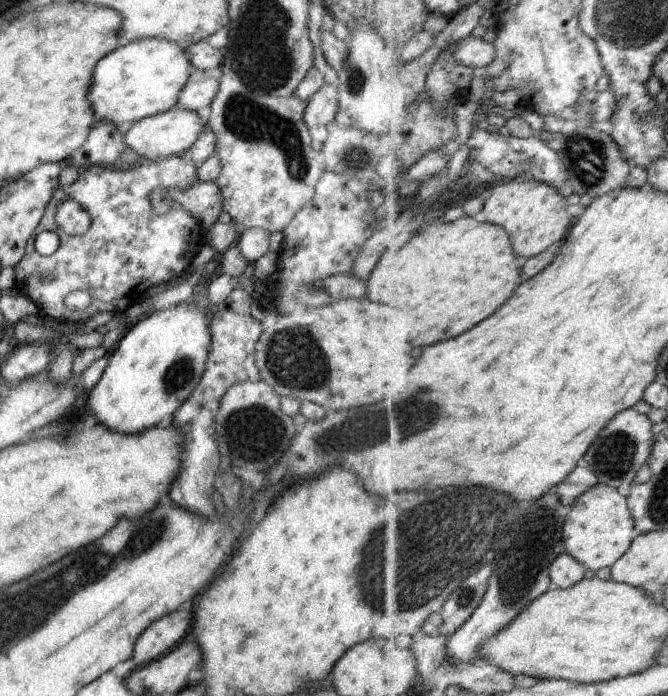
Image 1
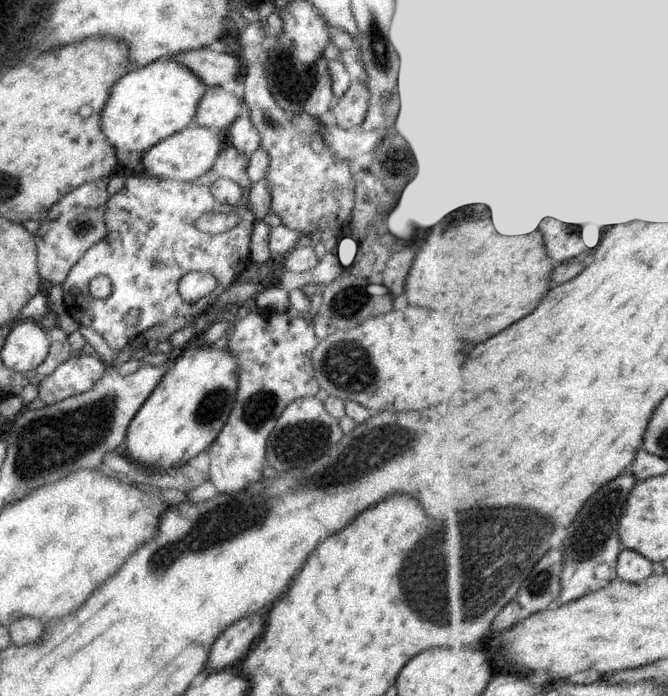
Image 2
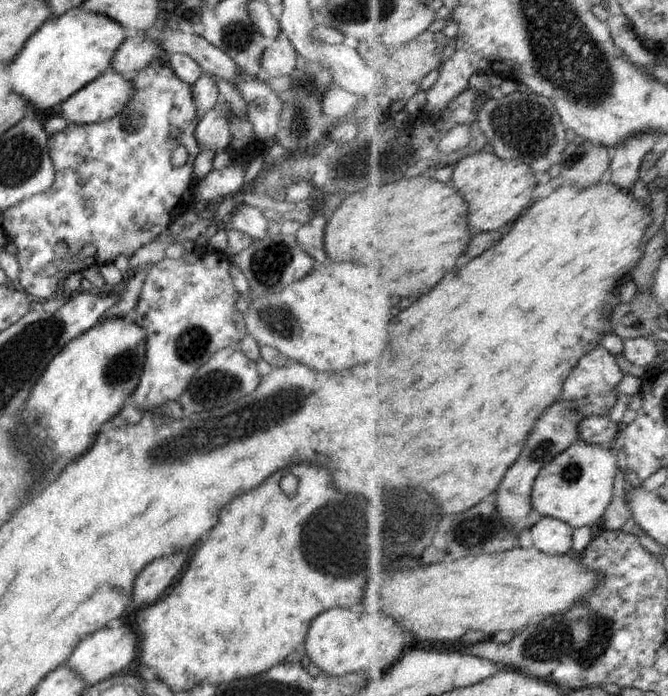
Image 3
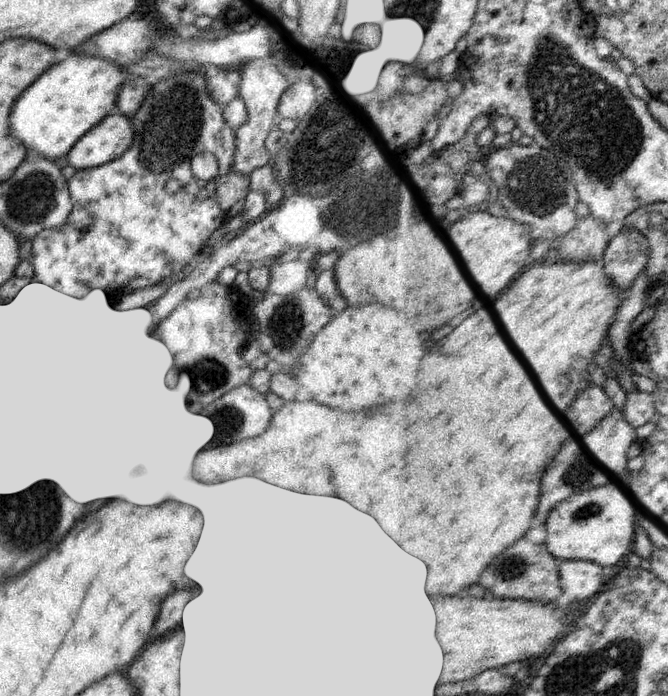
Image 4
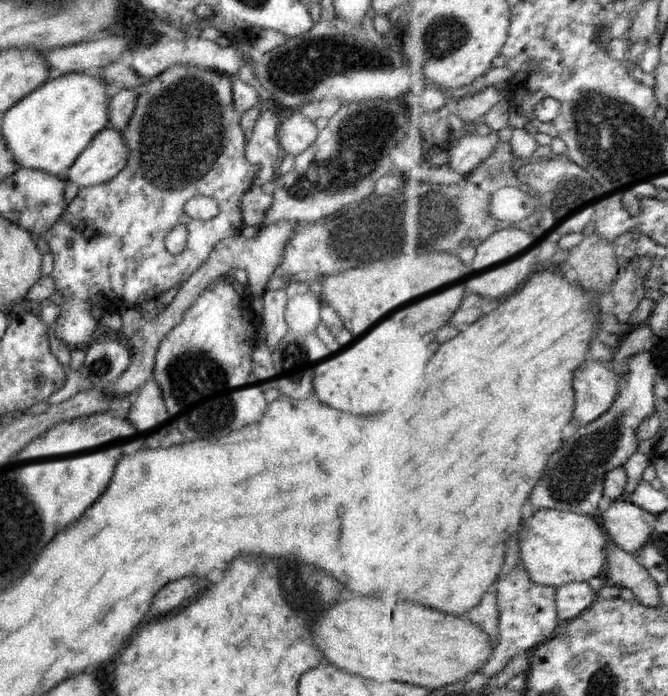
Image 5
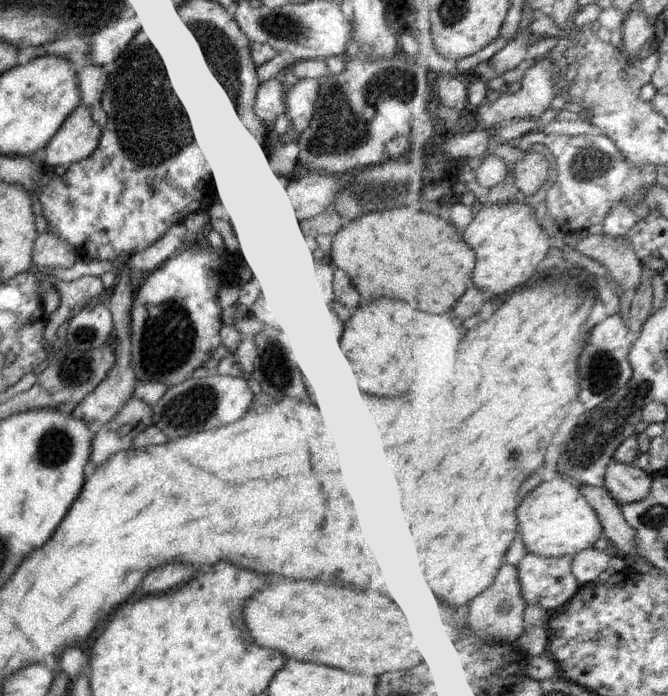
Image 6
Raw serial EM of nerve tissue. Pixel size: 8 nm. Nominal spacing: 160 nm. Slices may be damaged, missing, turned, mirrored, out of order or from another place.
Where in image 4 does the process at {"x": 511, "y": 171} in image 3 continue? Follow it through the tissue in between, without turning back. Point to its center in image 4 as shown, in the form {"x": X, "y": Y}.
{"x": 492, "y": 251}

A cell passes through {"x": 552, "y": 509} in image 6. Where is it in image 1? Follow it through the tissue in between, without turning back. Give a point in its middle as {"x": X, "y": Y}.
{"x": 600, "y": 528}

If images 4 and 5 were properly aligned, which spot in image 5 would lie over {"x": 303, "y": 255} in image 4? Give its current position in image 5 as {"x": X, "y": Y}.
{"x": 312, "y": 273}

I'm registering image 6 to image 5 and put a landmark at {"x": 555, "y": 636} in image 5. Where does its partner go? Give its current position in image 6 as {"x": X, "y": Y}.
{"x": 571, "y": 605}

